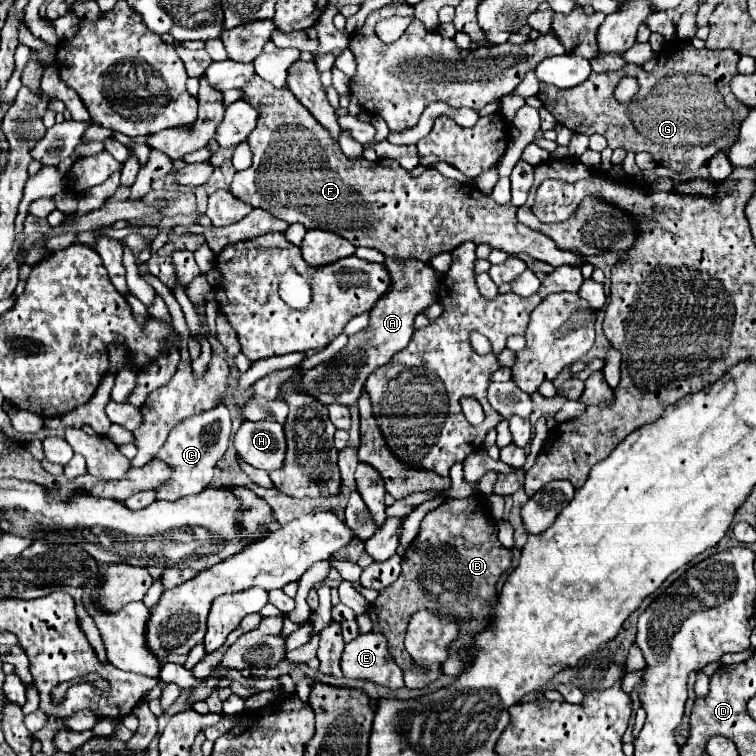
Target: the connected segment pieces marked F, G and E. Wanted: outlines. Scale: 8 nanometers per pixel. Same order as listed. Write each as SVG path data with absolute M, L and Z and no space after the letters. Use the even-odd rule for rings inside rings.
M255 77L241 91L245 95L243 99L257 107L261 113L257 127L247 137L253 153L253 163L249 169L235 173L231 183L231 193L239 201L249 203L251 207L271 211L271 215L287 223L303 223L307 229L319 227L325 231L333 231L351 241L355 247L373 247L379 249L385 257L415 257L421 261L431 261L431 257L435 257L437 253L451 251L465 241L473 241L489 243L493 249L501 249L509 255L527 253L533 259L545 261L553 267L581 267L585 263L583 257L555 247L555 243L551 243L551 239L547 239L543 233L521 225L517 221L517 207L513 203L497 205L491 197L483 197L477 187L461 185L455 179L447 179L437 169L427 169L421 177L413 179L397 161L391 159L347 159L339 149L337 141L331 139L331 133L299 103L299 99L295 99L295 95L291 95L287 87L275 89L271 83Z
M669 41L659 53L653 73L623 65L619 71L591 73L585 83L571 89L541 83L537 97L557 123L571 131L583 135L599 133L609 141L611 149L625 147L635 153L647 151L657 165L675 173L687 173L701 169L715 153L729 151L739 135L741 117L745 119L749 113L729 89L729 81L737 73L737 61L739 55L731 49L695 49L689 43L679 45L679 41ZM623 75L637 77L643 89L629 105L619 105L613 99L613 89Z
M361 633L349 641L341 657L341 669L345 677L369 679L391 689L403 687L403 671L387 651L387 637L379 633Z

